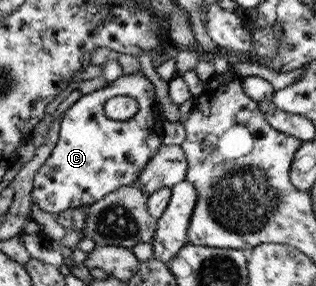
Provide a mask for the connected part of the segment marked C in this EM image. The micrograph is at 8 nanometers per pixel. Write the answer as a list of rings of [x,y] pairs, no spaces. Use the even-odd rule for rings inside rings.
[[[141,72],[122,74],[106,87],[101,87],[88,95],[82,95],[72,107],[65,111],[61,119],[58,141],[45,163],[35,174],[31,192],[35,205],[42,212],[53,215],[81,207],[81,205],[90,206],[121,186],[134,185],[141,175],[141,170],[145,168],[149,160],[153,159],[162,144],[162,134],[166,123],[163,116],[162,108],[156,100],[153,83]],[[121,95],[135,99],[139,106],[137,113],[123,121],[107,118],[103,107],[109,99]]]

